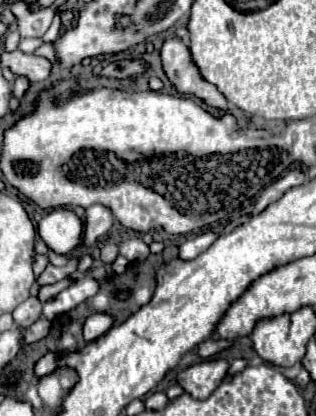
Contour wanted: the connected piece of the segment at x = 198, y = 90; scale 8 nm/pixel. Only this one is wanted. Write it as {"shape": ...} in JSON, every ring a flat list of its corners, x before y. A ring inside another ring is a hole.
{"shape":[[171,36,163,42,161,60,165,74,179,92,193,94,211,106,227,110,225,96,213,84,203,80,197,64,193,64,193,56,189,56,189,46,181,38]]}

